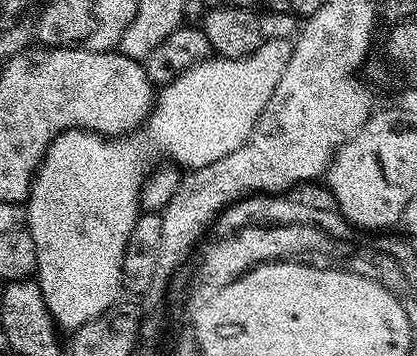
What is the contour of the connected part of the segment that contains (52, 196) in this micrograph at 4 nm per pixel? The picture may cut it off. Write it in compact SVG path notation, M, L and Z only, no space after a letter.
M264 39L260 46L255 47L251 53L238 57L237 59L209 57L200 60L198 63L193 63L191 67L184 68L175 79L163 84L163 86L159 88L158 94L155 96L152 104L152 110L148 113L146 126L143 129L136 129L131 133L125 133L115 137L97 135L94 131L73 129L61 133L61 135L48 146L48 151L44 155L42 162L40 162L40 167L36 170L36 177L32 180L32 189L29 191L26 200L26 230L30 237L33 238L34 249L37 253L34 278L36 282L39 283L42 289L42 297L50 309L52 319L61 332L71 333L77 331L79 327L86 325L86 321L94 321L94 317L98 317L98 313L110 309L110 305L121 298L124 285L124 278L122 277L122 257L126 249L126 241L130 237L130 233L136 224L136 218L142 214L140 188L143 187L146 178L144 159L150 158L151 155L164 154L169 155L169 157L172 158L169 160L181 168L195 169L218 161L218 157L226 157L226 153L234 153L234 149L238 149L238 145L242 145L246 141L246 137L250 137L250 133L254 129L258 117L266 109L266 105L274 93L274 85L278 85L278 77L282 77L286 65L290 61L290 57L292 56L292 44L292 39Z

